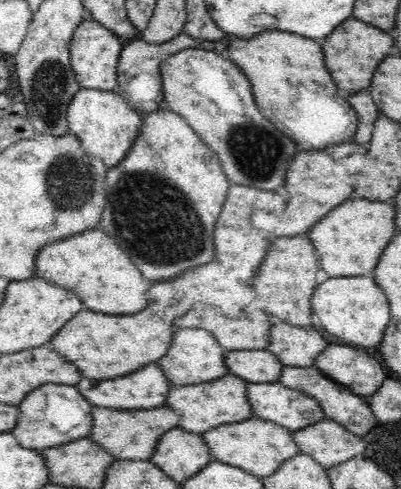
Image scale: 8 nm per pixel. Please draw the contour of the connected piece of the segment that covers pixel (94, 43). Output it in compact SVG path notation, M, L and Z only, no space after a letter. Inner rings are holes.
M93 18L82 20L75 28L70 43L71 66L81 88L115 91L119 83L117 65L123 43L119 36Z

